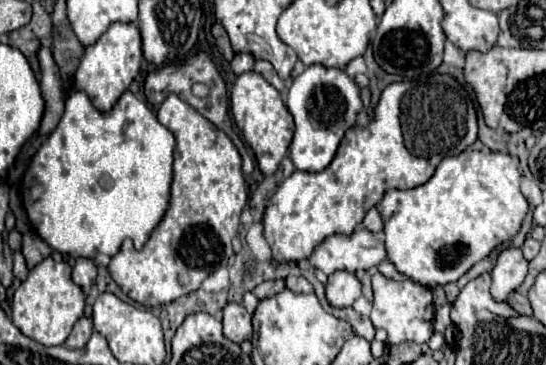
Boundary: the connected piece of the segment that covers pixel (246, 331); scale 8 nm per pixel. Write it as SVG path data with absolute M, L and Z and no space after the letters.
M231 302L223 308L223 334L235 344L251 340L253 336L251 314L241 304Z

